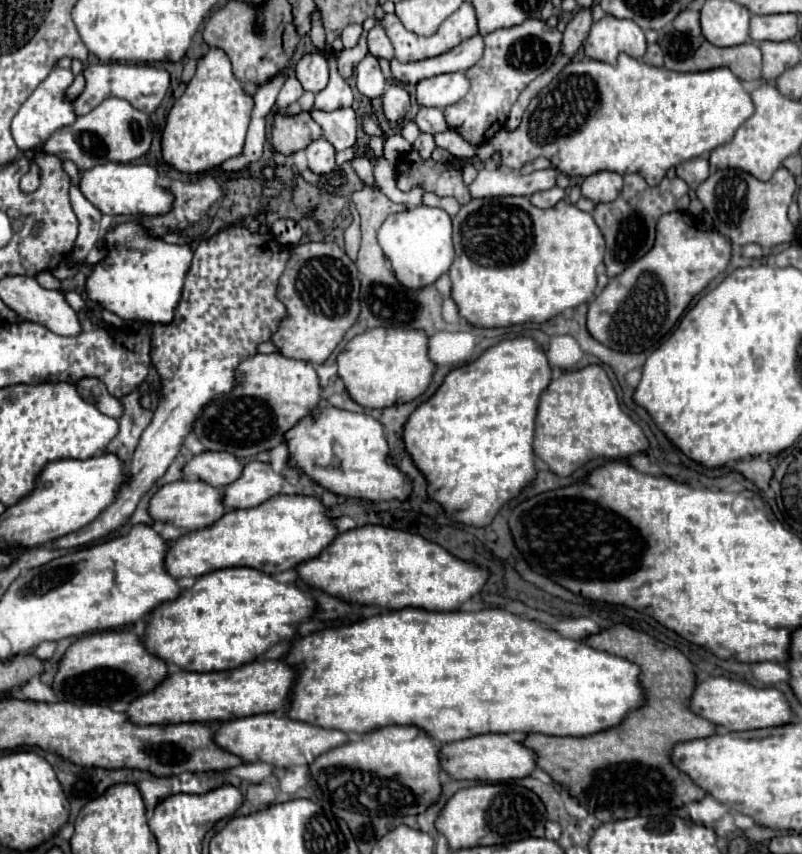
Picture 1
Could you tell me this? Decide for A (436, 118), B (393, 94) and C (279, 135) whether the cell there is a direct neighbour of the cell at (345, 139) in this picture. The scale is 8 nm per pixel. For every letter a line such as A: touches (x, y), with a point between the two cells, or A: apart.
A: apart
B: apart
C: touches (316, 123)

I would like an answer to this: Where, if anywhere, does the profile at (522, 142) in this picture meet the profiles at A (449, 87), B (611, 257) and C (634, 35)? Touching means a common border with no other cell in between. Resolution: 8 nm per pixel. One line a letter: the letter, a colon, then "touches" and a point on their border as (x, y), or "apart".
A: apart
B: touches (644, 179)
C: touches (615, 59)

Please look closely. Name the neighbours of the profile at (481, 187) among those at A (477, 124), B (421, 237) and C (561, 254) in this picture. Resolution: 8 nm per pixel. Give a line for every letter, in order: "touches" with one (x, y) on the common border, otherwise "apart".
A: apart
B: apart
C: touches (501, 196)

